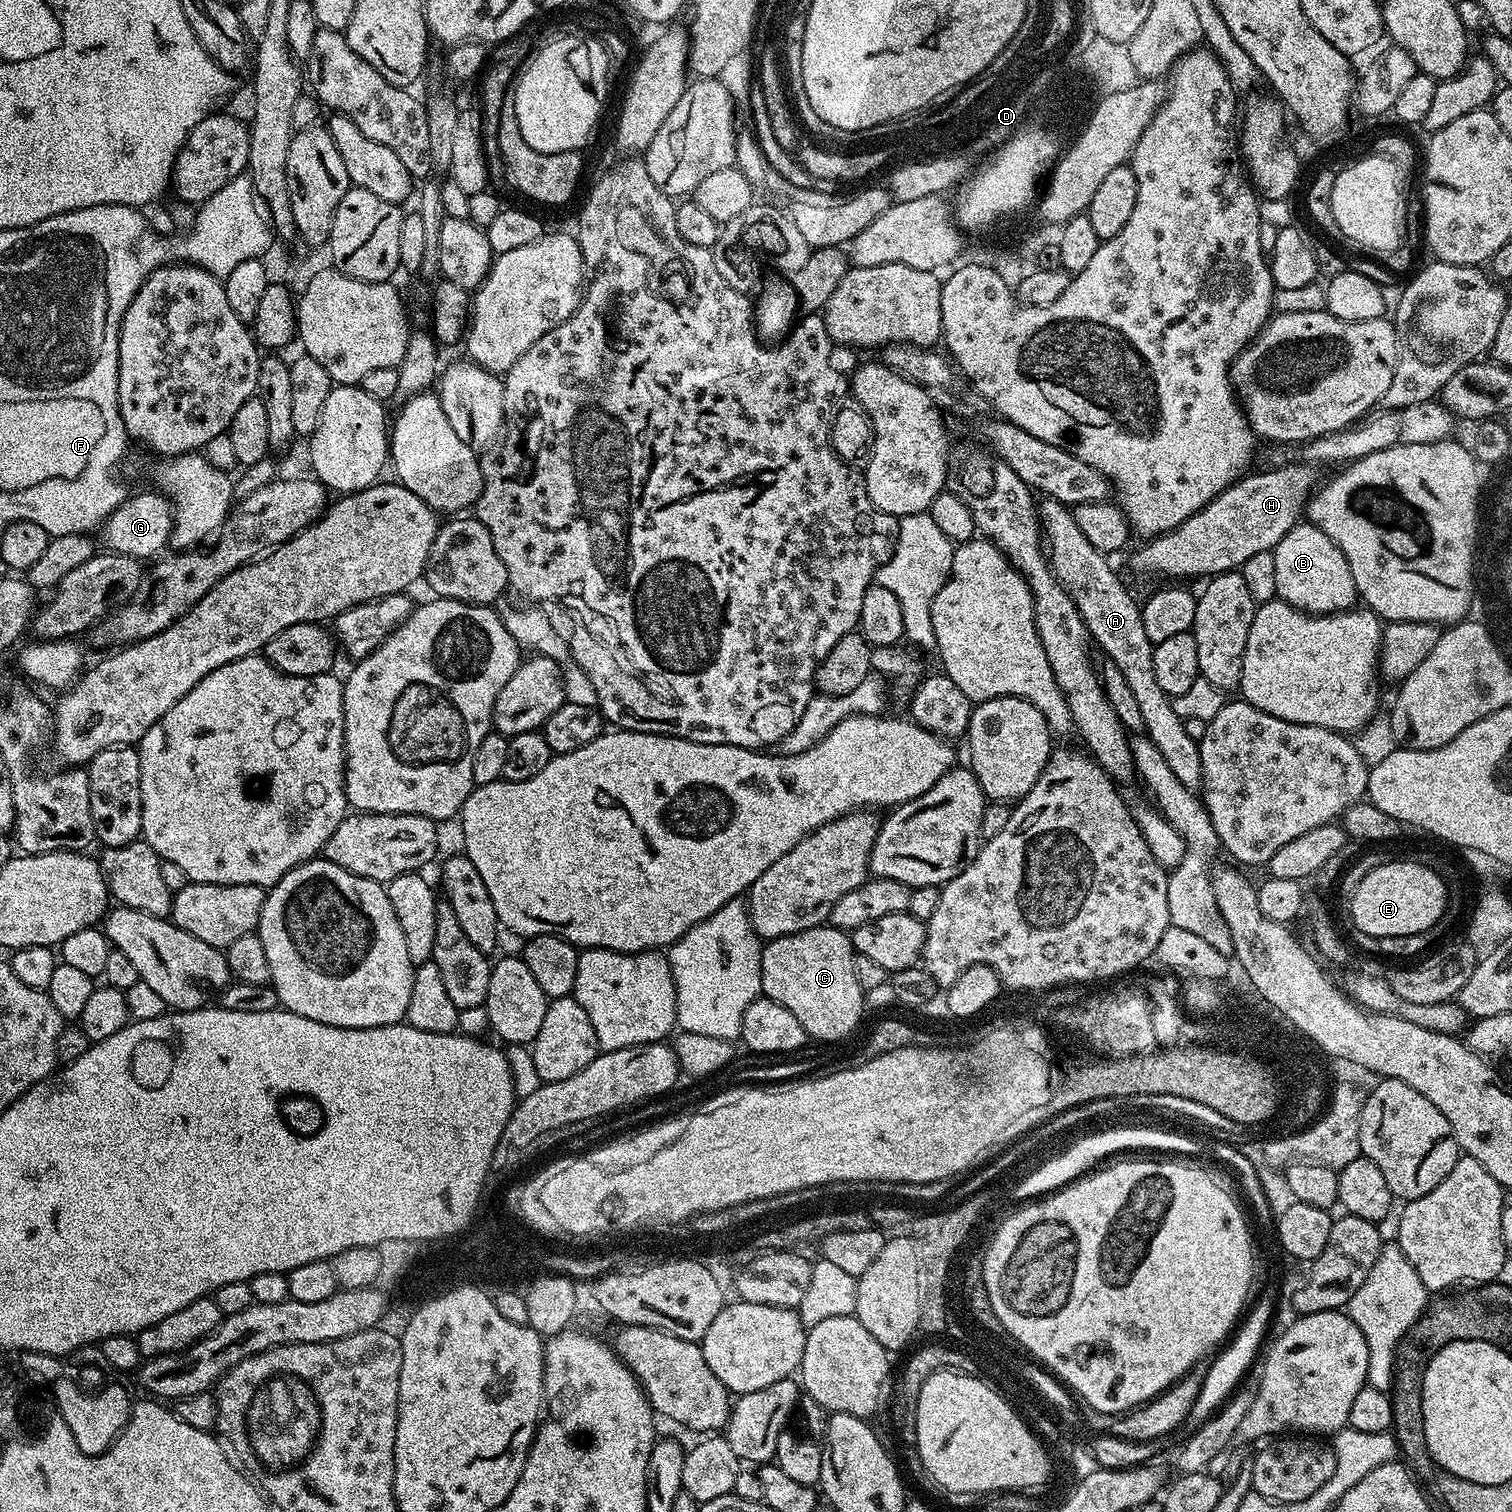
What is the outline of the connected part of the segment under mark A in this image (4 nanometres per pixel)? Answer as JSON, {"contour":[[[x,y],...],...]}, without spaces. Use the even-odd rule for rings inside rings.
{"contour":[[[1044,498],[1039,501],[1038,515],[1042,543],[1052,572],[1074,598],[1076,609],[1082,614],[1095,647],[1099,651],[1101,648],[1106,659],[1122,670],[1142,713],[1143,731],[1152,739],[1154,746],[1158,746],[1158,754],[1166,758],[1178,782],[1187,788],[1199,789],[1204,783],[1200,745],[1197,737],[1188,733],[1185,717],[1178,711],[1173,697],[1167,696],[1162,686],[1158,686],[1158,678],[1154,675],[1154,645],[1150,638],[1146,638],[1146,630],[1142,626],[1141,605],[1138,600],[1136,604],[1127,586],[1120,581],[1119,574],[1108,565],[1109,557],[1094,550],[1094,546],[1090,546],[1090,541],[1082,535],[1069,505]]]}

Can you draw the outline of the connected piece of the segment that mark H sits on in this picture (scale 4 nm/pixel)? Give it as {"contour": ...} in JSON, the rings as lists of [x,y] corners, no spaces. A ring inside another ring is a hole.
{"contour":[[[1297,462],[1263,471],[1241,476],[1201,512],[1186,518],[1174,530],[1141,543],[1144,545],[1132,556],[1133,566],[1152,576],[1211,578],[1219,572],[1239,569],[1253,554],[1275,550],[1278,542],[1305,515],[1308,499],[1318,484],[1317,469]]]}

